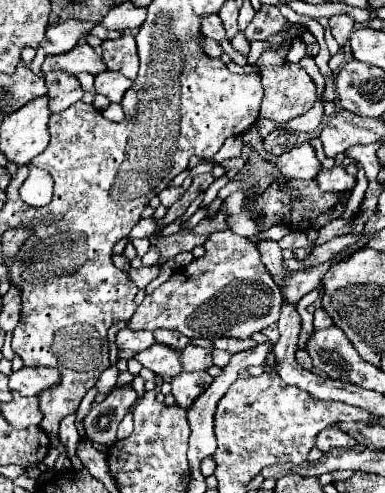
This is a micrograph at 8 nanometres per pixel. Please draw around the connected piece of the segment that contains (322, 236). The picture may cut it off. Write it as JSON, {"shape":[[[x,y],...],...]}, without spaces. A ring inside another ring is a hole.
{"shape":[[[337,218],[337,220],[333,220],[333,222],[329,222],[327,226],[323,226],[323,228],[319,228],[319,238],[317,240],[331,240],[331,238],[335,238],[335,236],[339,236],[339,234],[347,234],[347,220],[341,220],[341,218]]]}

